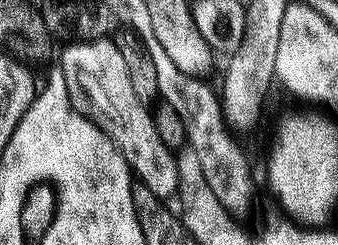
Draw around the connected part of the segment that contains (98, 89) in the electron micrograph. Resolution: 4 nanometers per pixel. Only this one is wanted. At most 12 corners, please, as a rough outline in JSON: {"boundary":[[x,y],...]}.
{"boundary":[[114,39],[57,56],[68,94],[84,96],[134,179],[160,198],[179,165],[133,94]]}

